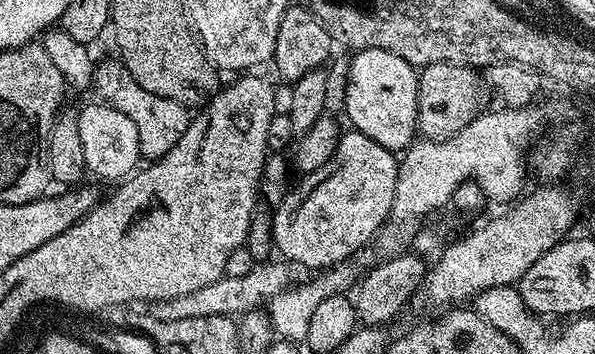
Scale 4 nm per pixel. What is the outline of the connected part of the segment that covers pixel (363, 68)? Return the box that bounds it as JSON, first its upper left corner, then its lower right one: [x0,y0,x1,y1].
[342,47,418,153]

